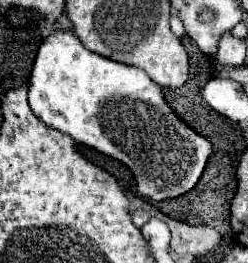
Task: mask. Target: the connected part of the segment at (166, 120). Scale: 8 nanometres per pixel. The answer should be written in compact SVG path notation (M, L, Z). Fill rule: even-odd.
M56 30L38 48L30 74L28 102L32 112L50 128L56 128L76 142L86 144L102 154L108 154L126 164L138 184L138 192L154 202L186 194L200 180L204 166L212 154L212 144L188 128L168 106L160 86L140 68L118 64L96 52L88 52L72 30Z

